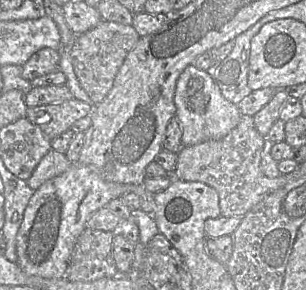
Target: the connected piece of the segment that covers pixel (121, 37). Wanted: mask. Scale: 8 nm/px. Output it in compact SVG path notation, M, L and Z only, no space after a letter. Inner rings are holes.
M102 20L95 28L75 36L71 60L80 86L95 104L102 102L113 87L115 78L129 52L141 36L132 25Z

